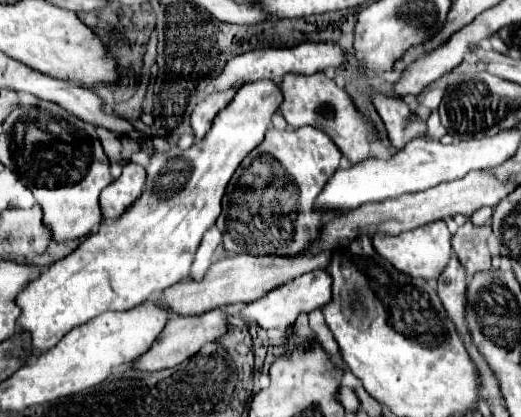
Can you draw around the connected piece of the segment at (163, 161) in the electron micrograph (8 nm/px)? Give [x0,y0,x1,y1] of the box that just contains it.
[17,81,283,353]

